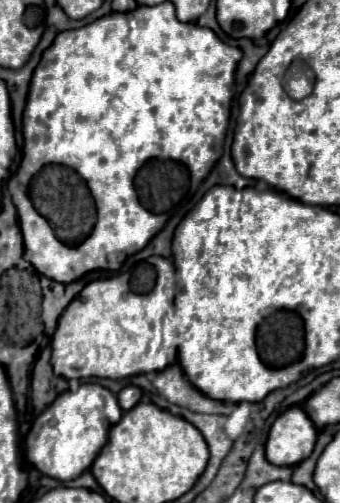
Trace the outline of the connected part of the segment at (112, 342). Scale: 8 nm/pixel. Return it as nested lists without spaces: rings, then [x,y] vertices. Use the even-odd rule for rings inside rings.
[[[157,256],[157,266],[163,266],[163,270],[159,270],[157,282],[149,294],[131,292],[127,272],[105,278],[105,280],[93,280],[81,290],[81,294],[77,294],[77,298],[61,314],[57,330],[53,334],[51,364],[57,376],[63,376],[67,380],[73,380],[73,378],[79,380],[79,378],[91,378],[91,376],[121,380],[135,374],[163,370],[175,360],[175,352],[169,352],[163,342],[163,316],[173,304],[175,266],[171,264],[171,260],[163,256]]]

